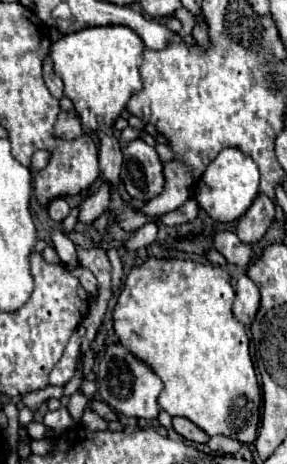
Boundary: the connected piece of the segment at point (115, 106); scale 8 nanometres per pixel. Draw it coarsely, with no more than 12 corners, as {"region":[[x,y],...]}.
{"region":[[122,25],[88,27],[52,45],[122,229],[155,222],[120,197],[112,125],[142,89],[142,39]]}

